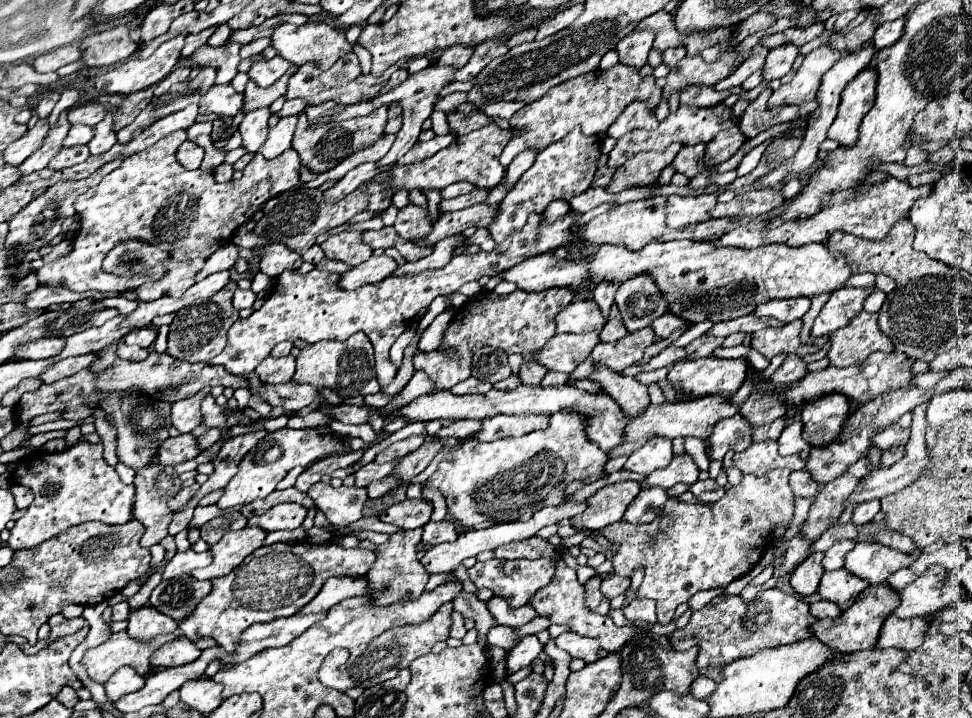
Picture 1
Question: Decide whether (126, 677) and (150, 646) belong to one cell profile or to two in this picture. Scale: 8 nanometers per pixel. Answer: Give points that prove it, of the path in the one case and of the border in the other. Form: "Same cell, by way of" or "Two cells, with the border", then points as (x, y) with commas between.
Two cells, with the border (104, 684), (117, 669), (124, 666), (132, 667), (139, 675), (146, 676)

